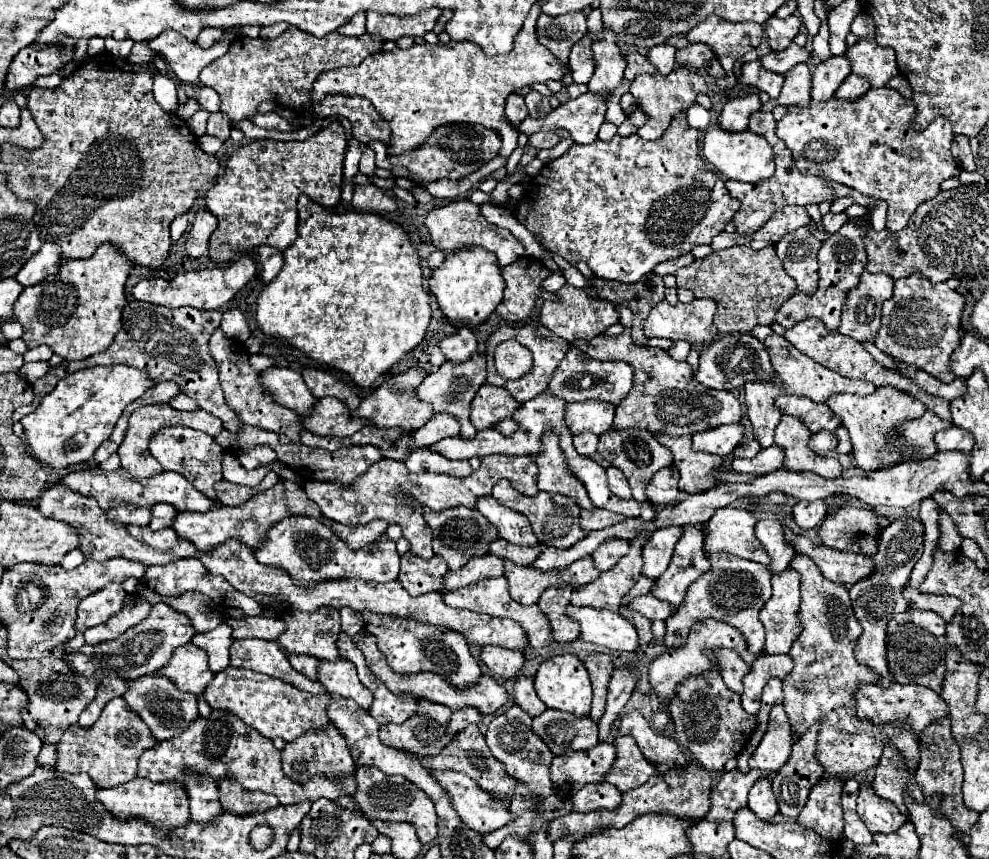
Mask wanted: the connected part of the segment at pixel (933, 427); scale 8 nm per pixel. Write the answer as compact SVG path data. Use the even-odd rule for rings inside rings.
M926 411L920 419L900 425L900 437L902 437L904 445L922 449L922 453L916 455L914 459L924 459L924 457L932 457L936 453L934 433L948 429L948 427L952 427L950 421L942 421L932 411Z

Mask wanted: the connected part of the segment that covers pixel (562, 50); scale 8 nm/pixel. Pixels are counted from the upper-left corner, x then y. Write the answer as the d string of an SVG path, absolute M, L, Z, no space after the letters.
M582 11L550 17L540 13L536 25L536 37L542 45L550 49L550 53L560 61L560 65L568 65L568 55L572 45L586 35L586 15Z

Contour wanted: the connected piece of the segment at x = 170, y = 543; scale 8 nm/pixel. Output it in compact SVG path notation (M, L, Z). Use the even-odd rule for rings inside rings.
M128 525L128 533L138 539L138 541L144 541L146 545L154 547L154 549L160 549L160 551L172 551L172 547L180 541L180 537L176 535L174 529L166 527L166 529L160 529L160 531L152 531L148 527L134 527L134 525Z

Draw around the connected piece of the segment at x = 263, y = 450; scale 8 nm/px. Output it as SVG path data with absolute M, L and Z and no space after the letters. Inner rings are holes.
M258 447L258 449L252 449L248 453L242 453L242 457L238 457L240 465L244 469L256 469L256 467L262 467L262 465L270 465L274 461L278 461L276 453L268 447Z

